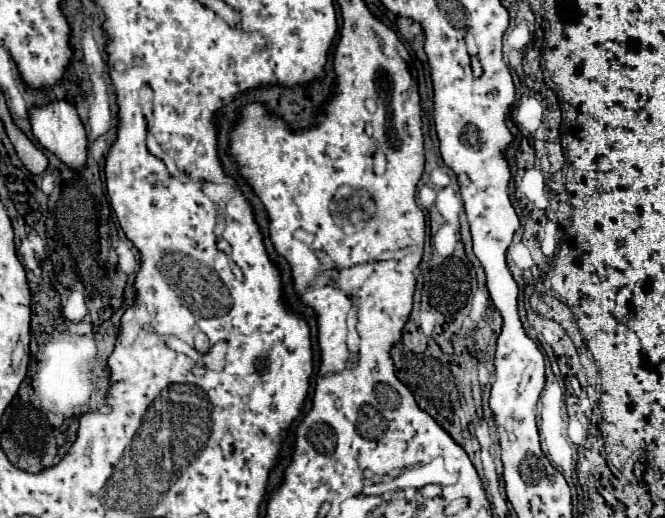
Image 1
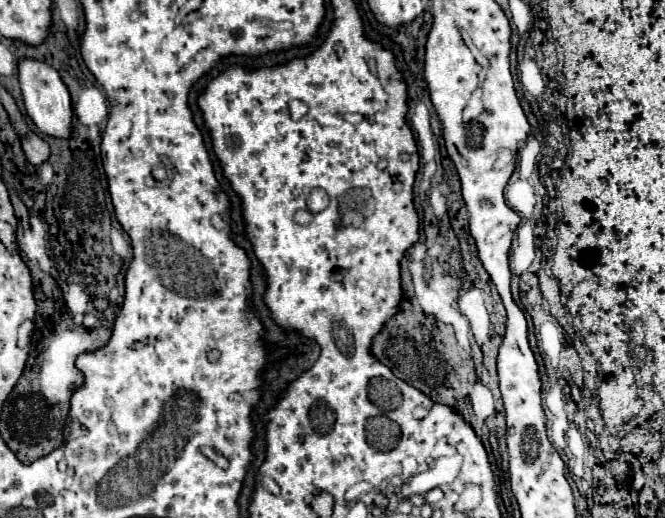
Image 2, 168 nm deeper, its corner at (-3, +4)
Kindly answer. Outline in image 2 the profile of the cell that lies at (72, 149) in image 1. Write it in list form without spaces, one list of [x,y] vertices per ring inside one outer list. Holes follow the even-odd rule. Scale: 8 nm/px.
[[[24,58],[24,60],[18,62],[18,76],[20,76],[20,88],[22,88],[26,112],[32,118],[32,122],[36,124],[36,128],[46,136],[64,138],[64,140],[70,138],[72,136],[72,116],[74,116],[74,112],[72,112],[70,92],[68,92],[66,84],[62,82],[60,74],[44,62]]]

